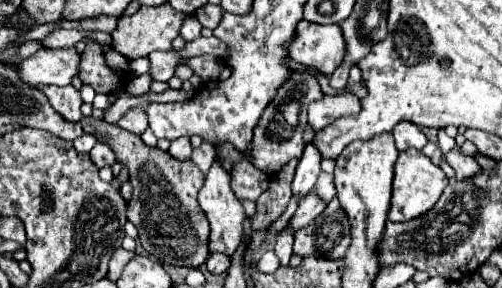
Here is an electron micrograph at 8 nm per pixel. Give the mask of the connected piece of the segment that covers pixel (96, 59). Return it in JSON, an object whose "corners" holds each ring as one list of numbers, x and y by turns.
{"corners":[[87,39,87,47,81,55,81,73,79,79,83,85,91,85,95,93,111,93,121,87,123,77,115,75,103,57,101,45]]}

